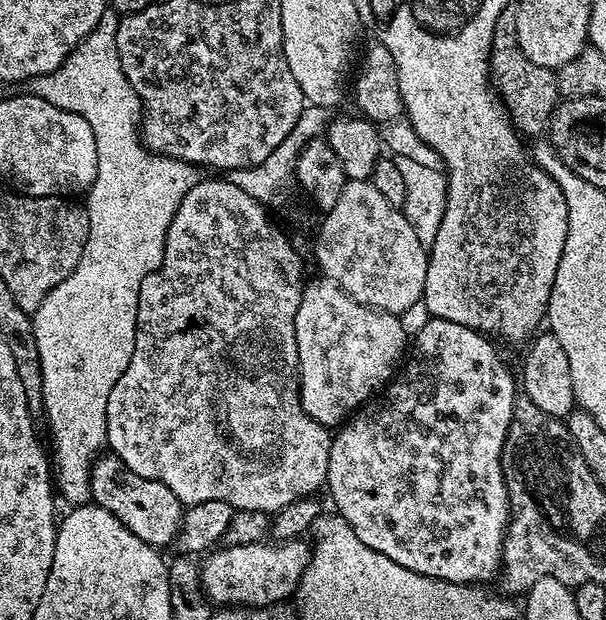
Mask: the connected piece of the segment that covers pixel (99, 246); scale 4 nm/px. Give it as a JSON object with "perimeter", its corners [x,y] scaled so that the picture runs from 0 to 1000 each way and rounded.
{"perimeter":[[[170,29],[117,81],[111,97],[92,115],[63,121],[41,134],[50,152],[66,153],[81,163],[81,169],[94,169],[94,176],[140,189],[160,227],[162,279],[140,315],[147,382],[140,389],[134,421],[127,421],[127,434],[120,434],[101,460],[89,463],[54,503],[61,569],[68,576],[71,669],[84,687],[84,708],[97,726],[99,747],[91,753],[94,785],[102,806],[106,802],[114,815],[137,815],[150,805],[152,742],[177,721],[180,634],[186,634],[186,621],[200,615],[200,602],[213,595],[213,582],[219,576],[229,468],[236,456],[244,455],[259,427],[269,423],[279,363],[305,311],[312,311],[312,305],[318,305],[332,287],[330,271],[322,265],[243,242],[231,205],[239,185],[236,166],[203,116],[200,92],[193,85],[190,45],[191,39],[182,37],[182,29]]]}

